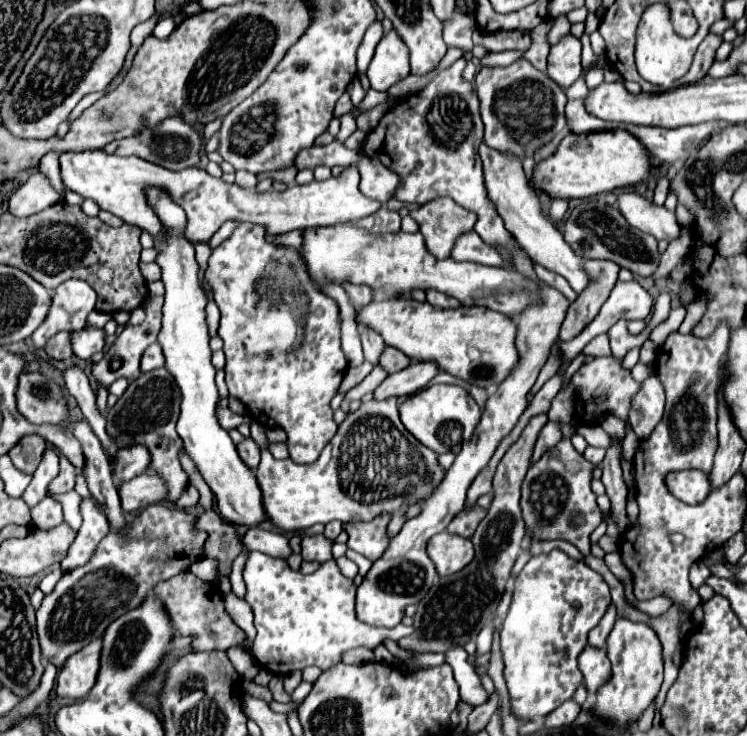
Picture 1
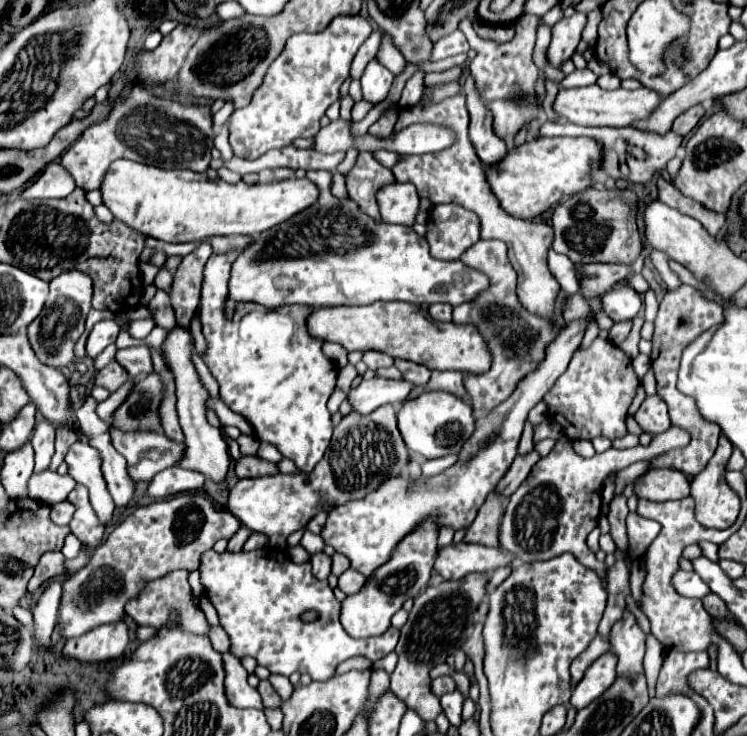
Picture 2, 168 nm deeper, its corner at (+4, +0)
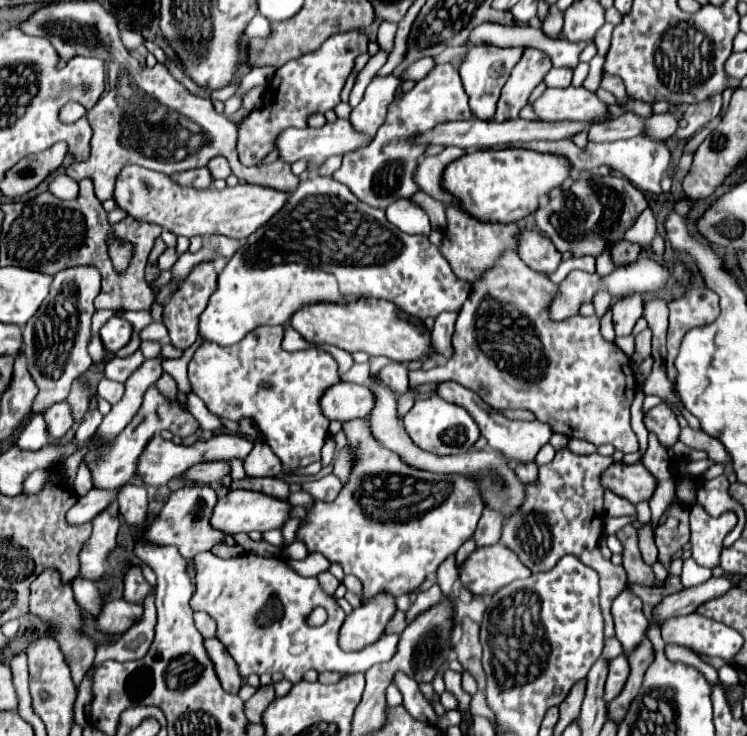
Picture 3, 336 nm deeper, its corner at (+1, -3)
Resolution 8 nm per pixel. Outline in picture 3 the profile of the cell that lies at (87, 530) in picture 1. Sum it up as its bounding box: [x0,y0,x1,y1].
[75,466,93,496]

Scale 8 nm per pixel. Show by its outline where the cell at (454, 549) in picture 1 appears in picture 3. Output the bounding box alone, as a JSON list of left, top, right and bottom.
[459,544,531,596]

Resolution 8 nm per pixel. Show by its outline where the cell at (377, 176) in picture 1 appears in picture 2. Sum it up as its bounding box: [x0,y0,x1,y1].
[376,183,420,227]

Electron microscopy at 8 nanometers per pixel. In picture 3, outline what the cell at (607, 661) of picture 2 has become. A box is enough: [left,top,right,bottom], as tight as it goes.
[603,654,629,702]

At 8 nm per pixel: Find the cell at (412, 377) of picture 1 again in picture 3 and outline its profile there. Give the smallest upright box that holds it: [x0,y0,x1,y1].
[323,382,375,422]

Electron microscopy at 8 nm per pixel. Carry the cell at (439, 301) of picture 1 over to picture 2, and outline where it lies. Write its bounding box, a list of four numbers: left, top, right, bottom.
[430,303,452,323]

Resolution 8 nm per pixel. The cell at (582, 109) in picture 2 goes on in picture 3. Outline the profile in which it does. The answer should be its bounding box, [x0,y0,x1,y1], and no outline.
[533,88,611,122]

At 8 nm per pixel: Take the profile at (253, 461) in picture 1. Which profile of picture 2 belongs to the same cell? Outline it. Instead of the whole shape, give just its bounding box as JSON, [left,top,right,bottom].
[236,455,278,477]

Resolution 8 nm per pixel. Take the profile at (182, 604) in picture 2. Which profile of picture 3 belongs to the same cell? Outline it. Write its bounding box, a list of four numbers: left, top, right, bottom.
[123,568,151,606]

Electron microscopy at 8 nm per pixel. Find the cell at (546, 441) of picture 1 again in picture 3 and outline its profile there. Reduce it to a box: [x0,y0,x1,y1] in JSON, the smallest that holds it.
[473,506,503,546]

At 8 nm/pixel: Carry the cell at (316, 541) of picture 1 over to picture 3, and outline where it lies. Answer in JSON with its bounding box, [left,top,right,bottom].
[317,572,339,596]

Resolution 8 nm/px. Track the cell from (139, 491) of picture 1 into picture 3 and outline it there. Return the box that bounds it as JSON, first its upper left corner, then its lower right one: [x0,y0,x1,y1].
[179,462,229,484]

